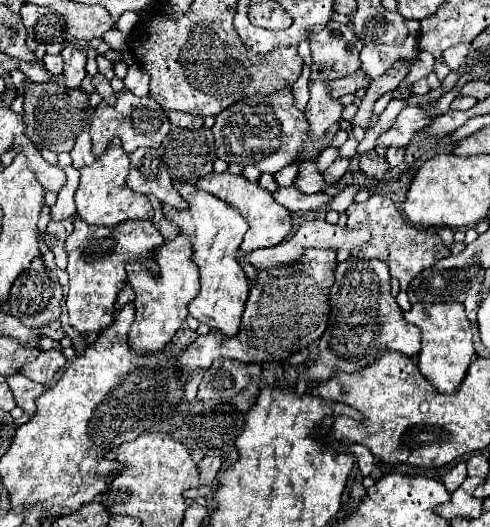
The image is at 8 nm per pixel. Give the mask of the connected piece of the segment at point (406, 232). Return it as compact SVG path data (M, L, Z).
M371 194L369 200L361 202L361 204L351 204L349 210L347 210L347 228L353 230L353 228L369 228L371 230L371 238L369 242L365 242L357 254L363 256L363 258L377 258L377 260L383 260L387 266L389 266L389 272L393 278L399 280L401 284L401 290L405 292L409 282L421 274L425 268L433 266L437 260L441 258L447 258L451 252L447 246L443 246L441 238L435 234L435 236L429 236L423 228L417 228L413 224L409 224L401 212L395 208L395 204L391 202L391 198L387 196L381 196L381 194Z

